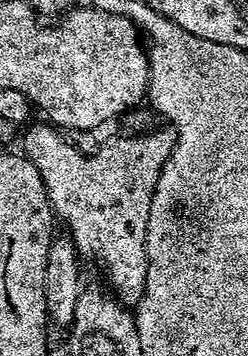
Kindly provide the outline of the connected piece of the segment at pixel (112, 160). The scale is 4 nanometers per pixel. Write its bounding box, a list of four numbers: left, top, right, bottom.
[22,122,175,305]

